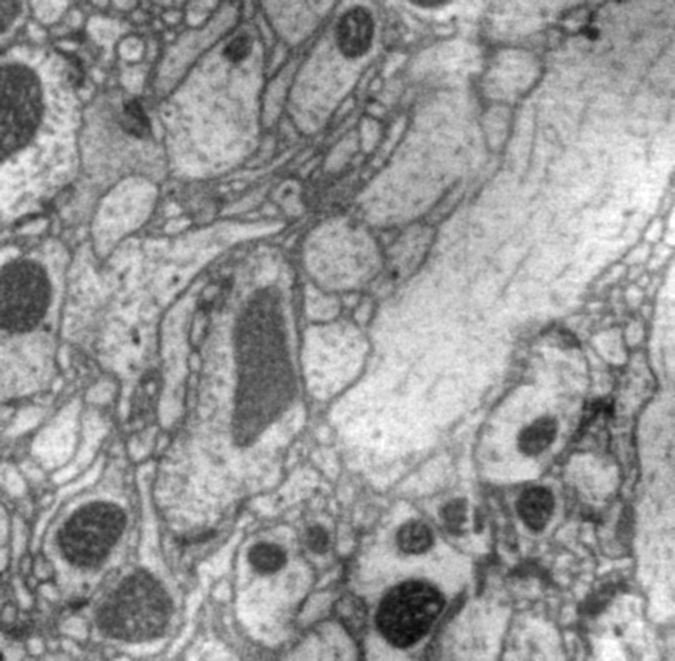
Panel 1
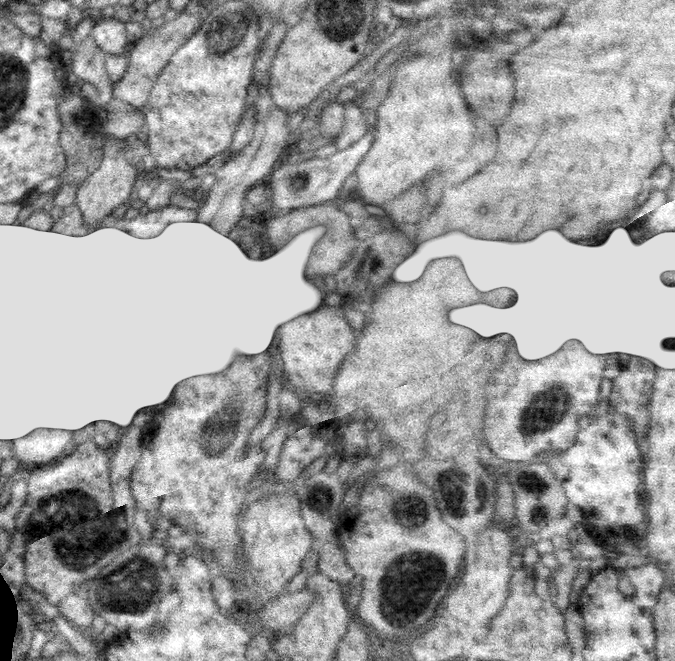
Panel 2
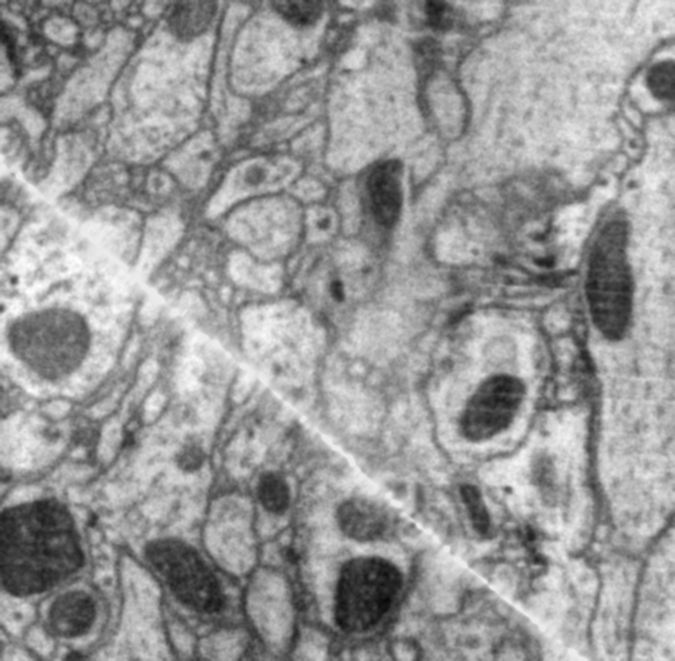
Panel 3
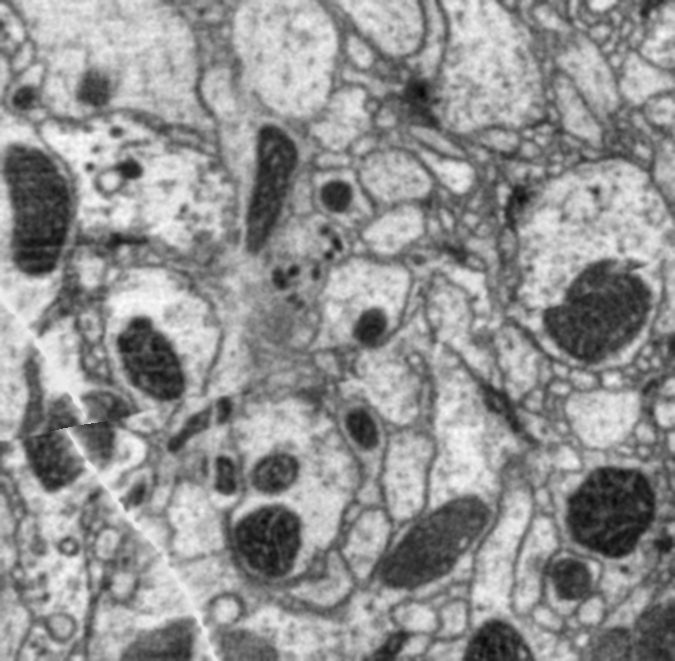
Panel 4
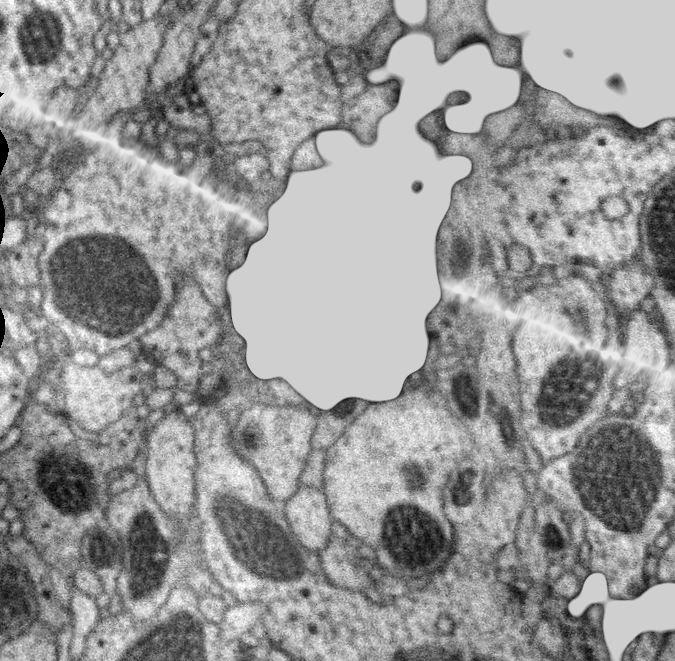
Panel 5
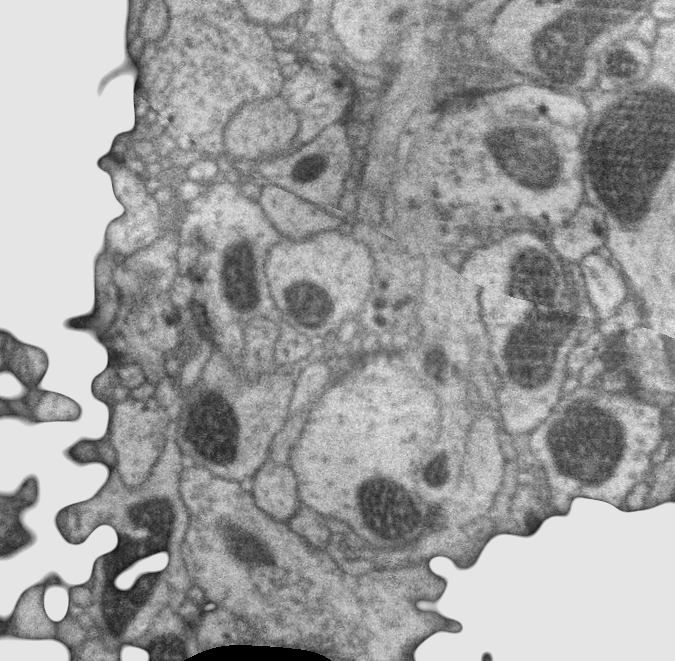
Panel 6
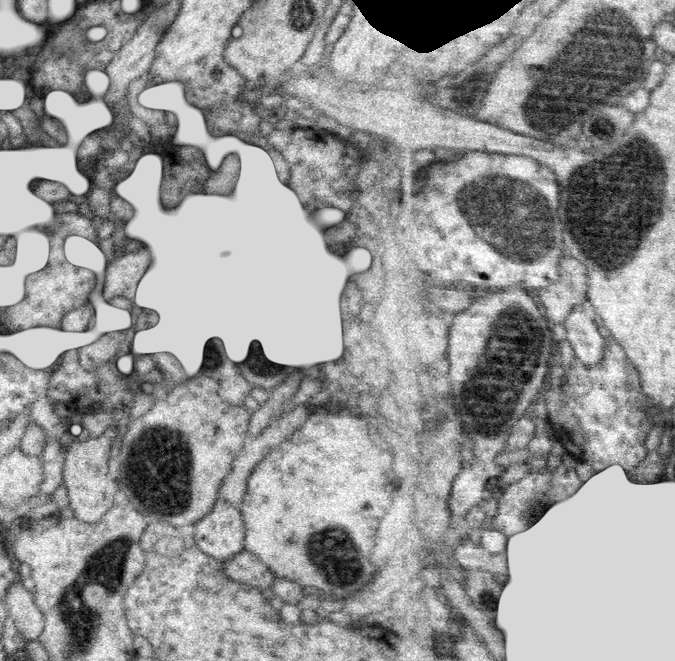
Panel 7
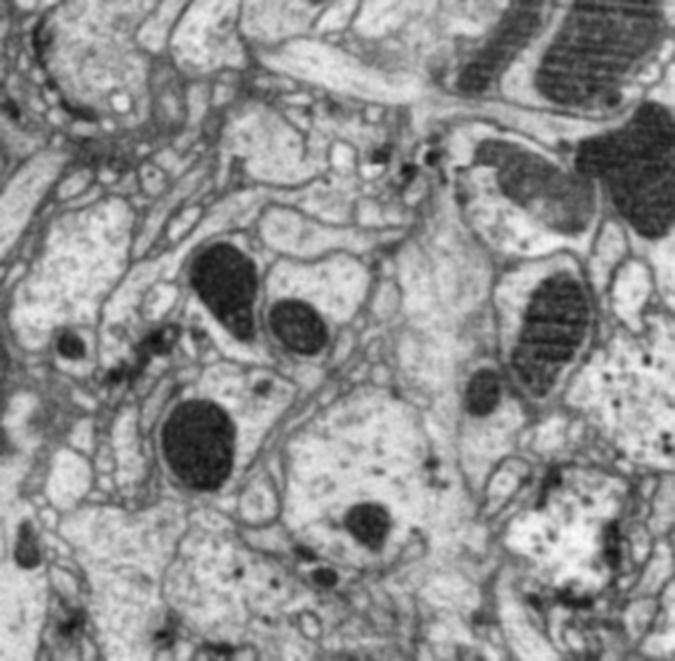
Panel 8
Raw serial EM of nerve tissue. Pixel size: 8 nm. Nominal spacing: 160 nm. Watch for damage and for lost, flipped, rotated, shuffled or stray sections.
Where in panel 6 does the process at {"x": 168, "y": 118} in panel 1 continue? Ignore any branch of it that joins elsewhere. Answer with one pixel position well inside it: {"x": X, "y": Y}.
{"x": 213, "y": 60}

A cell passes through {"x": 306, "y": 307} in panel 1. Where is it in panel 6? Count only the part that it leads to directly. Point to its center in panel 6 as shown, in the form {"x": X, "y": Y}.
{"x": 298, "y": 220}

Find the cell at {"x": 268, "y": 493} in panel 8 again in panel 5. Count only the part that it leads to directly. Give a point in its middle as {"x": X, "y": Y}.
{"x": 307, "y": 513}

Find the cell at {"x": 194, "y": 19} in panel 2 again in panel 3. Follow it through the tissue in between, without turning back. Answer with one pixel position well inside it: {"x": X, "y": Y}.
{"x": 89, "y": 87}

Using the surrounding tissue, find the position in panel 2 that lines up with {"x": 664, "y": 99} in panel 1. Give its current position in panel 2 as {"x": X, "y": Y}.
{"x": 645, "y": 94}

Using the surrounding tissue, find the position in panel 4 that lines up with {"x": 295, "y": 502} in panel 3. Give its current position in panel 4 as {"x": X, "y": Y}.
{"x": 341, "y": 460}

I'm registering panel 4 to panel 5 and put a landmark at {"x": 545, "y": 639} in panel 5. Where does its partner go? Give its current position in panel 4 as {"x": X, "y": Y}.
{"x": 119, "y": 607}

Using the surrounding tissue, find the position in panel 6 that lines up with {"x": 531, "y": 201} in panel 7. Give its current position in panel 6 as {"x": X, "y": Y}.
{"x": 545, "y": 131}

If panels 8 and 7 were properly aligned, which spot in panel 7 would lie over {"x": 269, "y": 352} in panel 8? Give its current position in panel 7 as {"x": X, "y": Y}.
{"x": 225, "y": 371}

